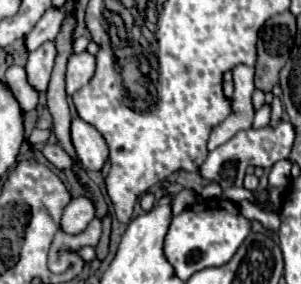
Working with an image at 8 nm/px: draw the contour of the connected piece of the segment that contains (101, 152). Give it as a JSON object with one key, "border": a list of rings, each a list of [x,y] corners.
{"border":[[[74,116],[70,132],[76,156],[84,170],[102,170],[104,162],[108,160],[108,146],[98,130],[86,124],[82,118]]]}

